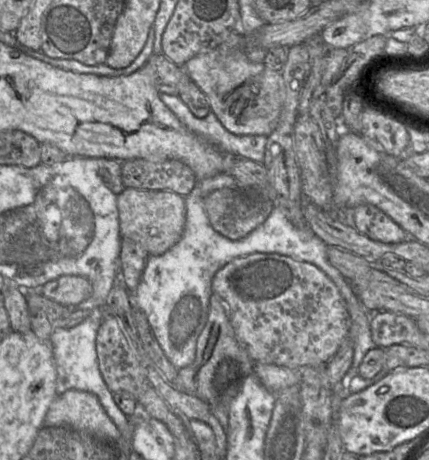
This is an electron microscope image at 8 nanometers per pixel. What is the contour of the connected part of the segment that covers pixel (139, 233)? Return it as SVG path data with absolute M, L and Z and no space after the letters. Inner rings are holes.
M125 188L117 196L121 238L138 243L149 256L171 249L182 237L185 225L185 197L169 190Z

